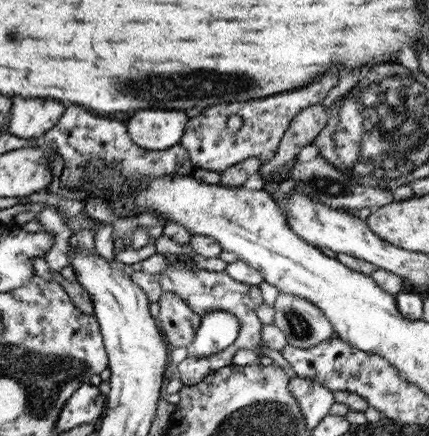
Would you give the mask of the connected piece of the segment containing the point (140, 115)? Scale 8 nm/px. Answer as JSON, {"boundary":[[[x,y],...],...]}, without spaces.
{"boundary":[[[135,110],[127,120],[129,139],[144,150],[166,150],[179,144],[187,116],[181,110]]]}

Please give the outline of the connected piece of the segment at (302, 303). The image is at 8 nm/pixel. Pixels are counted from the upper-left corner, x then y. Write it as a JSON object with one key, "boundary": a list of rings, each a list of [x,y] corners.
{"boundary":[[[279,291],[272,307],[272,325],[281,330],[289,346],[307,349],[334,336],[325,315],[305,299]]]}

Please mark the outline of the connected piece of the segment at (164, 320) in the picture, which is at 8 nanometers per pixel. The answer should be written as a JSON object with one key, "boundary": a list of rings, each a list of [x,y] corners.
{"boundary":[[[162,292],[157,303],[159,315],[155,318],[156,325],[168,350],[191,344],[201,316],[195,314],[172,292]]]}

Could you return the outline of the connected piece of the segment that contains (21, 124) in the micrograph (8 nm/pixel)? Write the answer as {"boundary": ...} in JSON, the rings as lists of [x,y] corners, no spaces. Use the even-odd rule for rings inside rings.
{"boundary":[[[12,96],[7,133],[22,139],[37,139],[53,128],[66,104],[50,98]]]}

